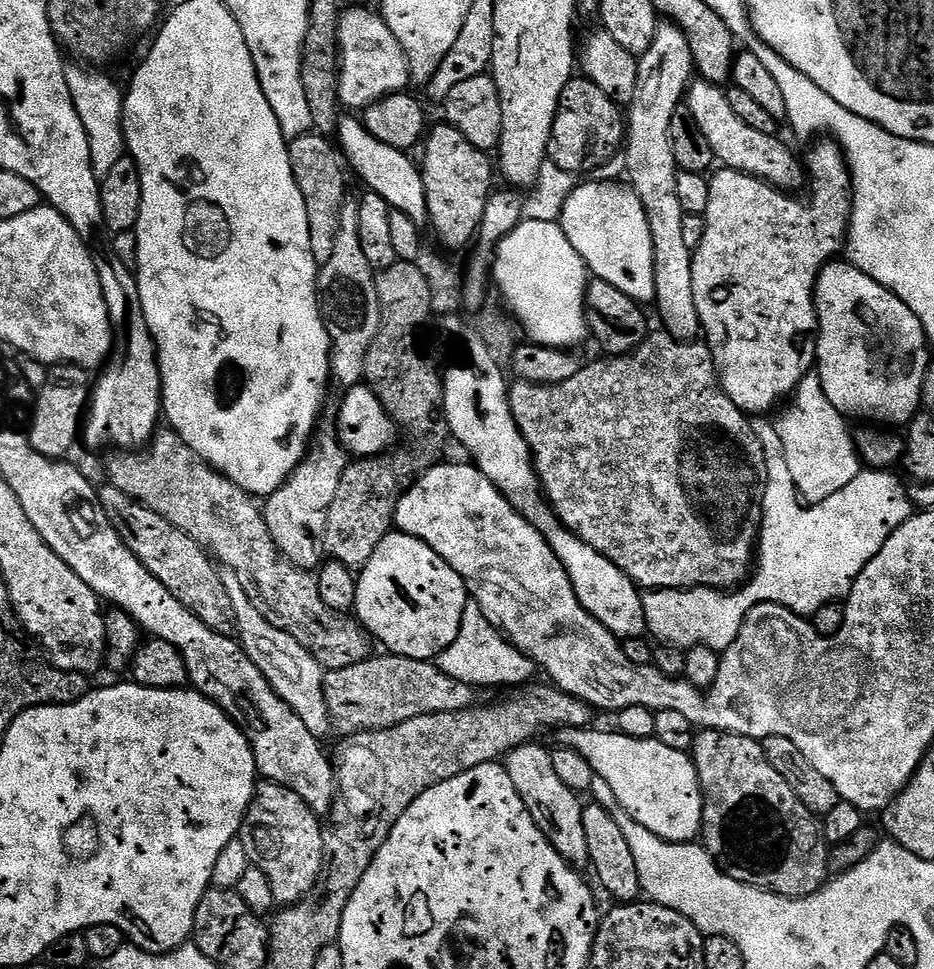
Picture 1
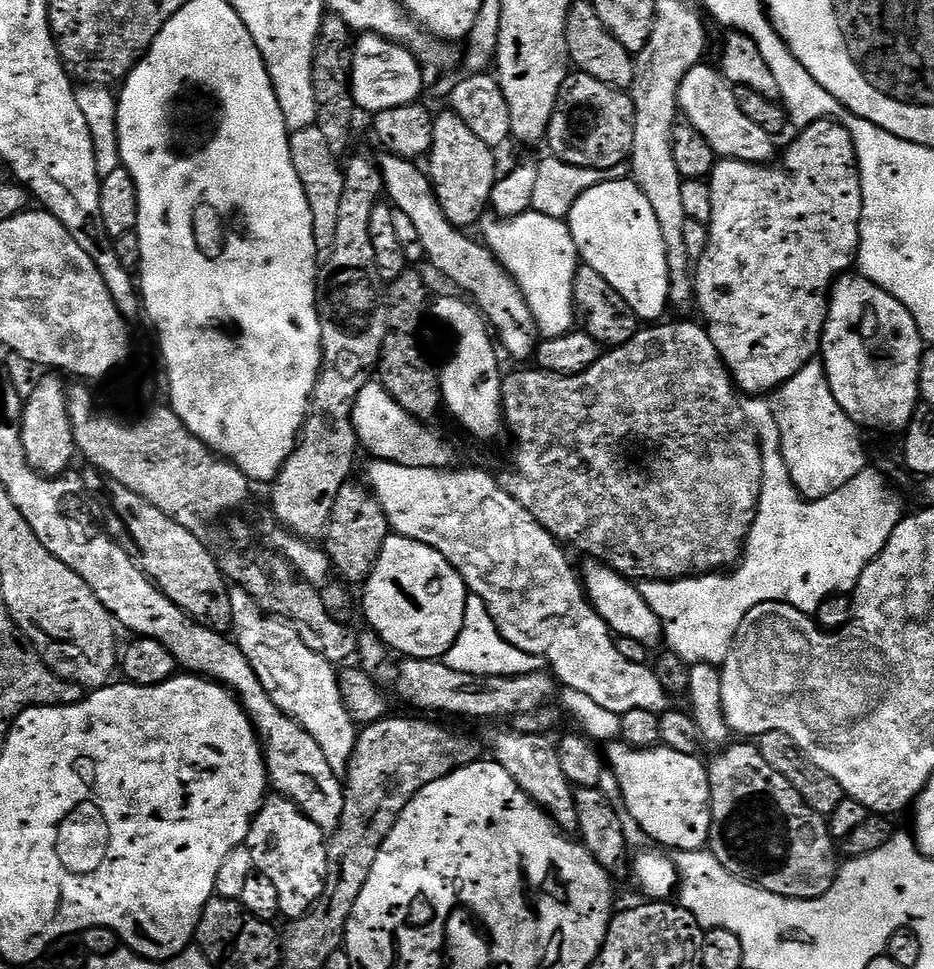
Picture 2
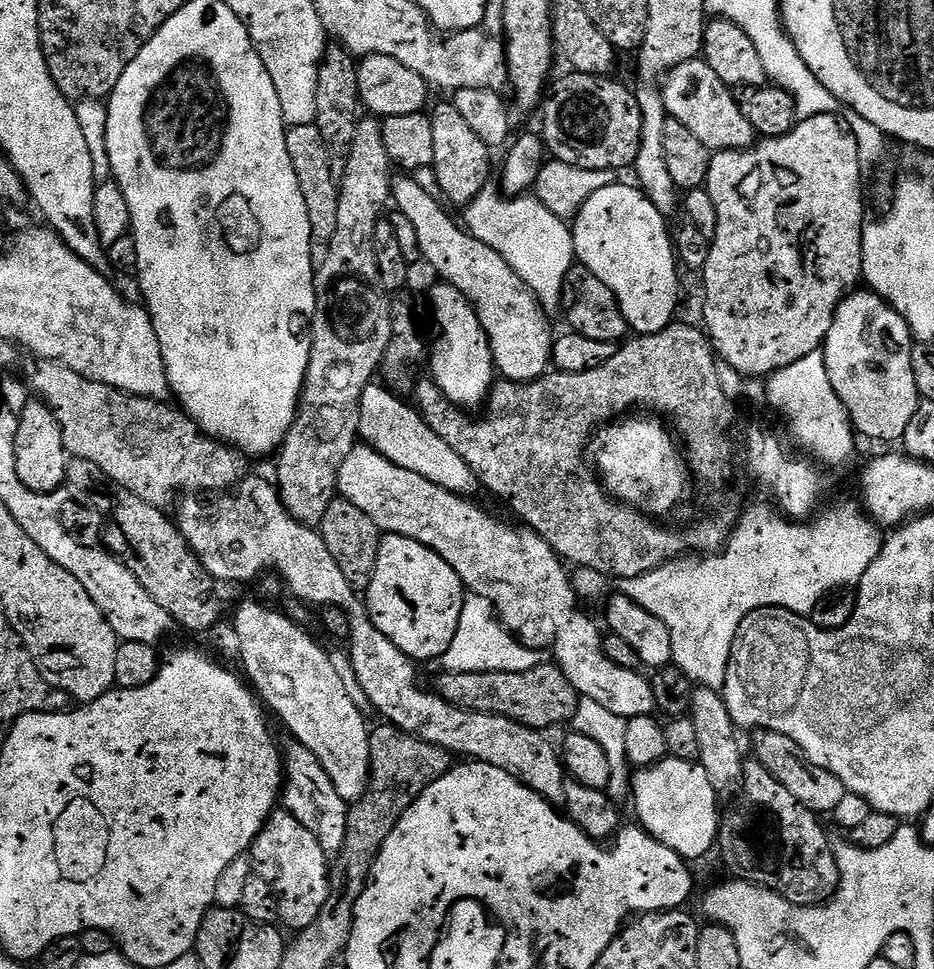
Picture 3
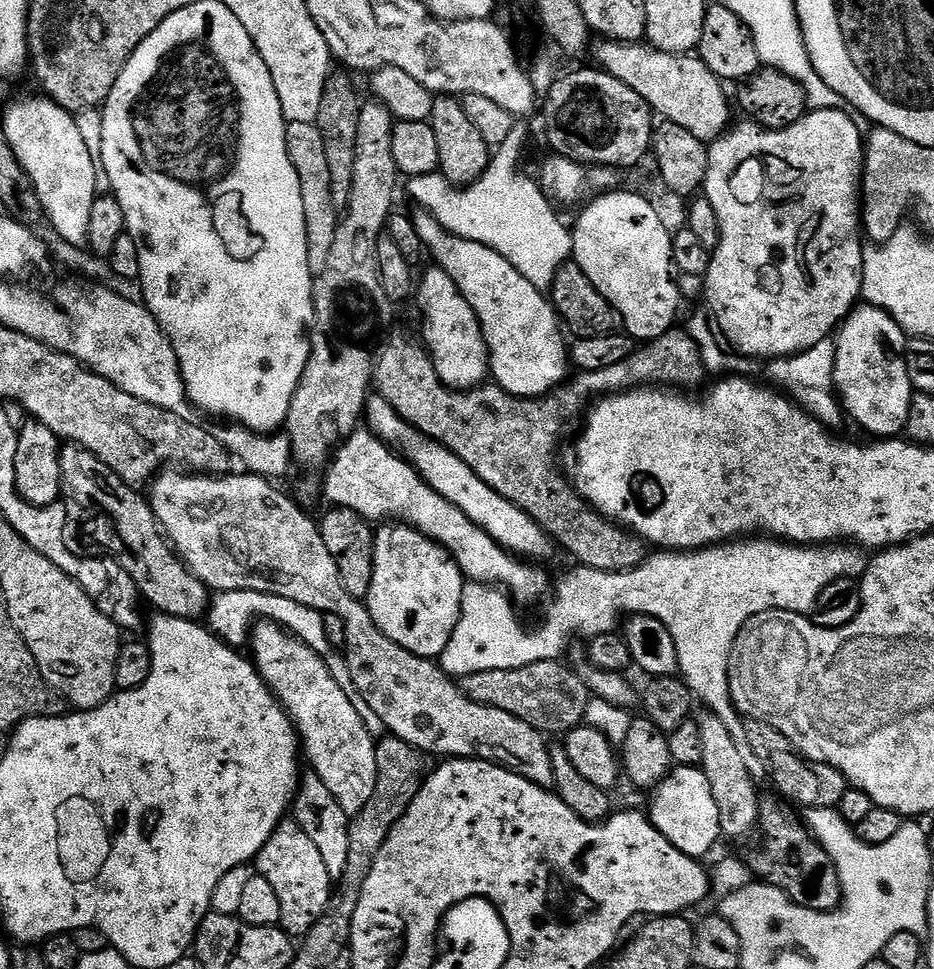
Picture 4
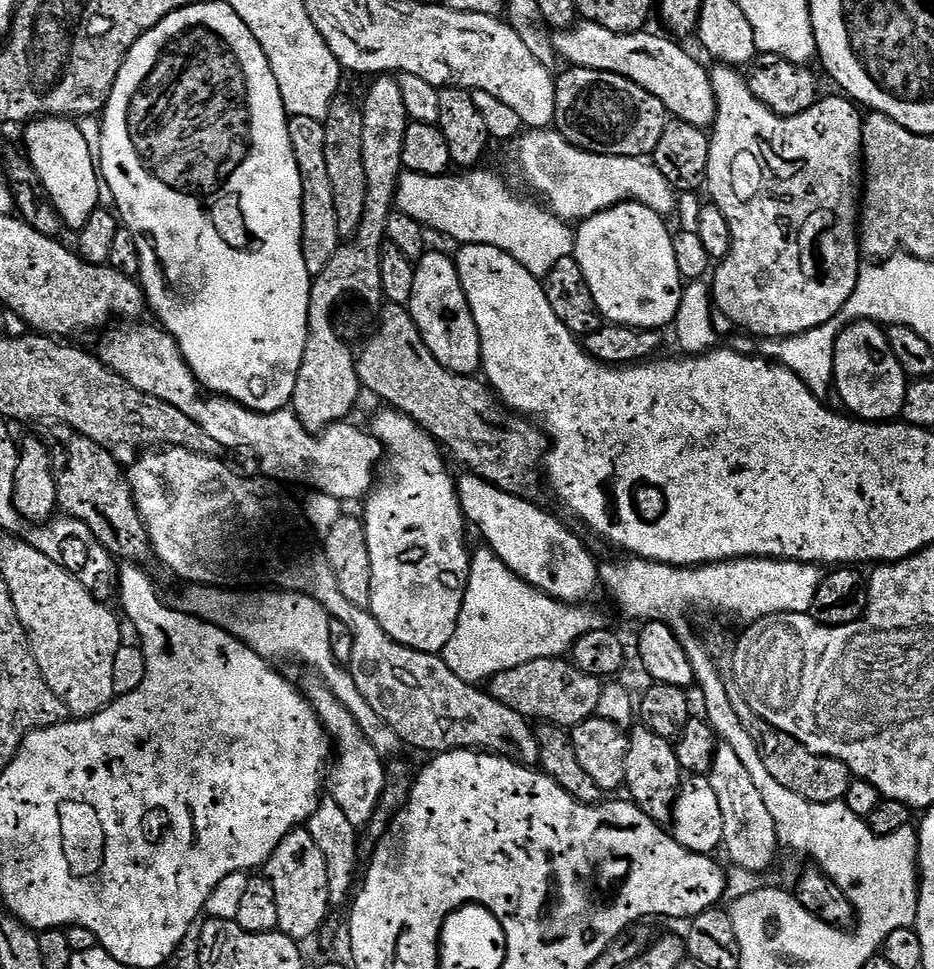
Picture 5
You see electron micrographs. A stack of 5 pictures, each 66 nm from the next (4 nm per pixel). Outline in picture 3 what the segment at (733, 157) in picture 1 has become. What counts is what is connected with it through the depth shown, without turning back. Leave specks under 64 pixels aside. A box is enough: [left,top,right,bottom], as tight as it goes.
[660,58,758,153]

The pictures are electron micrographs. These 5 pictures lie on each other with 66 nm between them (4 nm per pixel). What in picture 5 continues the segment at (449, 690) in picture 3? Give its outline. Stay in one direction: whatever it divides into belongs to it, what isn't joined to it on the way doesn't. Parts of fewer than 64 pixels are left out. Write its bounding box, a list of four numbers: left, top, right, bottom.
[486,658,601,730]

